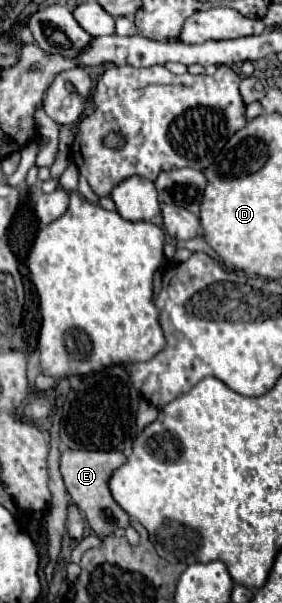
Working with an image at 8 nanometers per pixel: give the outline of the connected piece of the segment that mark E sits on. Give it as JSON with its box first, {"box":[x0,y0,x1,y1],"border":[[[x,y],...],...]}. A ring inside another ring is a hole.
{"box":[60,450,128,536],"border":[[[64,450],[60,458],[60,472],[64,478],[64,484],[68,488],[68,494],[72,496],[74,504],[84,512],[90,528],[100,536],[110,536],[118,528],[128,526],[128,514],[116,504],[108,490],[108,478],[110,474],[124,464],[126,458],[122,452],[94,452],[94,450]]]}

